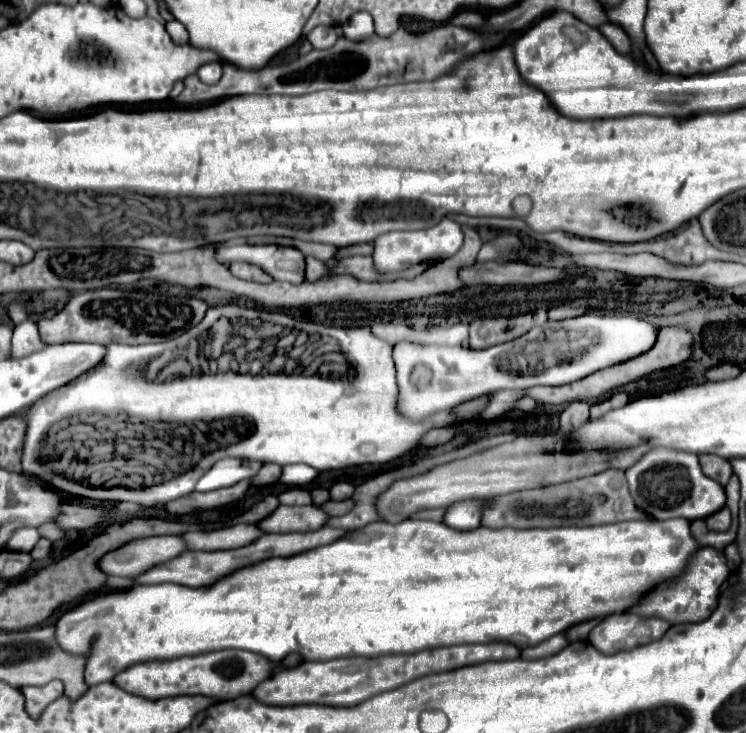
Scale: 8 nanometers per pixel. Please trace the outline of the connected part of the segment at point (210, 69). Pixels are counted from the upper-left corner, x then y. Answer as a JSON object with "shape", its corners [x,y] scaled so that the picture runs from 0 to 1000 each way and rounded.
{"shape":[[[273,87],[273,93],[268,93],[265,106],[273,115],[290,115],[298,104],[298,87]]]}

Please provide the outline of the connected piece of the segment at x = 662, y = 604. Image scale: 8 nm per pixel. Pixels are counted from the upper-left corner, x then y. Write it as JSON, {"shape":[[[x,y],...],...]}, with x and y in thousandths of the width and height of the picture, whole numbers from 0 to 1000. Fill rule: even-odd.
{"shape":[[[938,748],[938,753],[925,764],[917,783],[885,802],[877,802],[866,810],[858,824],[847,832],[858,840],[885,840],[898,851],[920,851],[920,849],[941,849],[946,846],[962,824],[965,799],[973,794],[979,778],[973,772],[971,756],[960,753],[957,748]]]}

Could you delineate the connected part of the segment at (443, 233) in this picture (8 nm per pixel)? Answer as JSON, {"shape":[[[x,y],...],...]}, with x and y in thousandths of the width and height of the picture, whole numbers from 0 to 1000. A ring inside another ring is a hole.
{"shape":[[[592,297],[592,303],[587,303],[584,308],[574,311],[574,314],[558,314],[558,317],[520,317],[504,325],[501,330],[501,360],[504,366],[509,366],[509,371],[536,371],[547,363],[571,357],[571,355],[595,355],[609,349],[617,336],[619,336],[622,319],[617,314],[617,306],[611,306],[603,297]]]}

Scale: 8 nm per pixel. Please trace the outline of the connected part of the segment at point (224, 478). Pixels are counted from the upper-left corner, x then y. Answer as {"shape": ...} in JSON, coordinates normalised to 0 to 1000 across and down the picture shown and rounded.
{"shape":[[[300,625],[292,628],[263,660],[265,671],[282,671],[282,668],[292,668],[292,666],[306,666],[311,660],[319,660],[324,655],[338,652],[346,641],[349,641],[349,630],[338,630],[338,628],[327,628],[327,636],[322,638],[322,625]]]}

